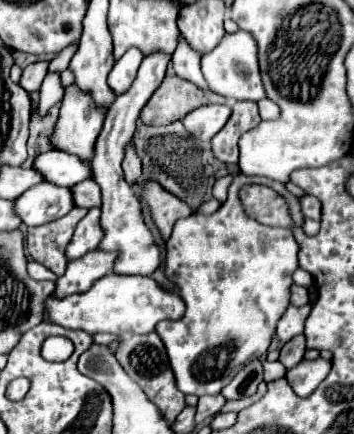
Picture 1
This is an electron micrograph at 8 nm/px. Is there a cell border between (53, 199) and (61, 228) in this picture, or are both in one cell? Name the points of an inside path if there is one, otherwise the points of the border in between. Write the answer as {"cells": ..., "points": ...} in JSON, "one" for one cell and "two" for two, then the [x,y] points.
{"cells":"two","points":[[29,228],[61,219],[64,215],[70,214],[70,211],[73,211],[74,207],[76,207]]}

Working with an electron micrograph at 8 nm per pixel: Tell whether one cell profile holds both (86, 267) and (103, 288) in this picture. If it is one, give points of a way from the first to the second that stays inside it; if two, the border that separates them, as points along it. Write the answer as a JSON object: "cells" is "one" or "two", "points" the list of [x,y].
{"cells":"two","points":[[52,295],[58,299],[65,299],[68,295],[89,291],[92,288],[92,285],[98,279],[101,279],[103,276],[109,275],[113,272]]}

